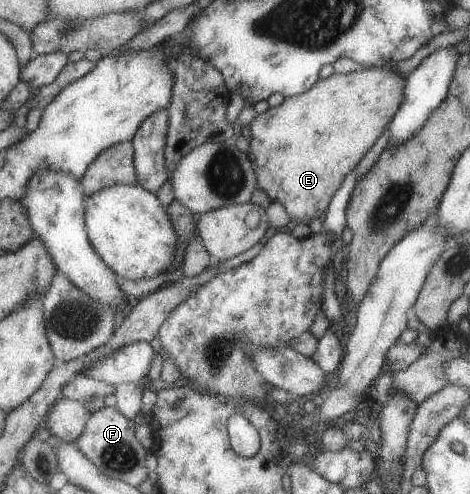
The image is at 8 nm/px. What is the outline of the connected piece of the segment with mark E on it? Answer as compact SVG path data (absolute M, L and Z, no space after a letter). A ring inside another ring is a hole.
M392 67L387 68L365 68L348 72L346 74L331 74L329 77L317 80L308 90L296 96L287 96L276 106L269 106L263 113L260 113L247 123L249 127L249 147L248 158L253 162L256 182L273 202L280 203L287 212L288 218L291 221L291 226L294 224L303 223L307 225L311 219L321 219L324 215L325 208L328 206L331 196L340 188L341 182L345 174L351 168L355 168L358 161L367 153L367 150L375 143L377 137L383 131L386 123L389 123L395 111L399 107L402 100L402 89L404 86L405 77L396 74Z

